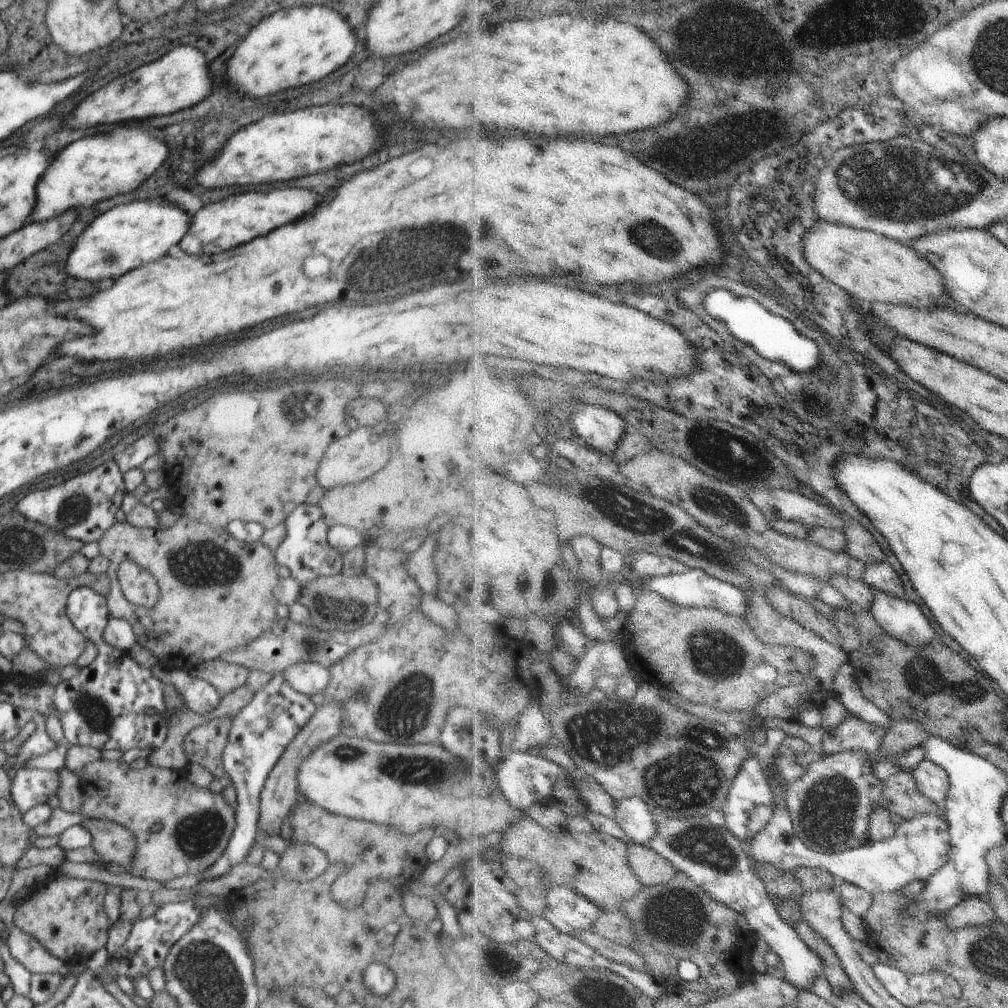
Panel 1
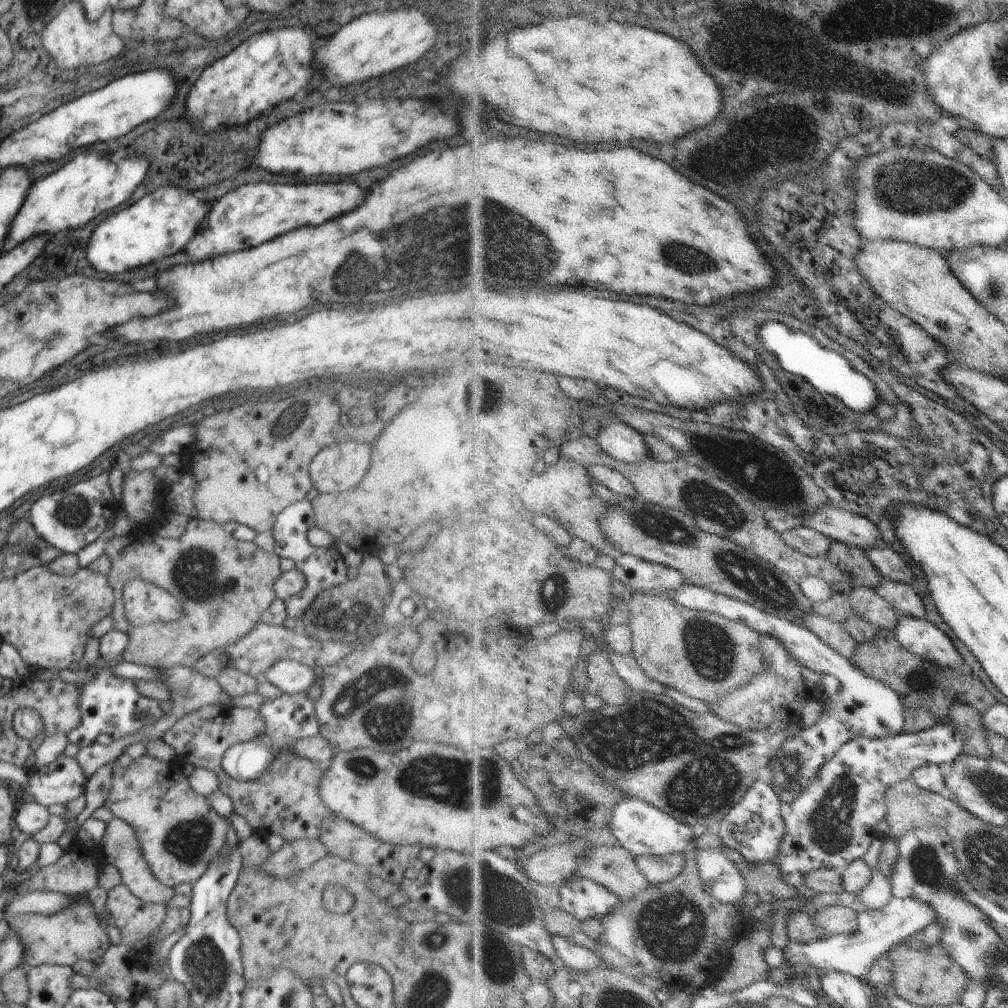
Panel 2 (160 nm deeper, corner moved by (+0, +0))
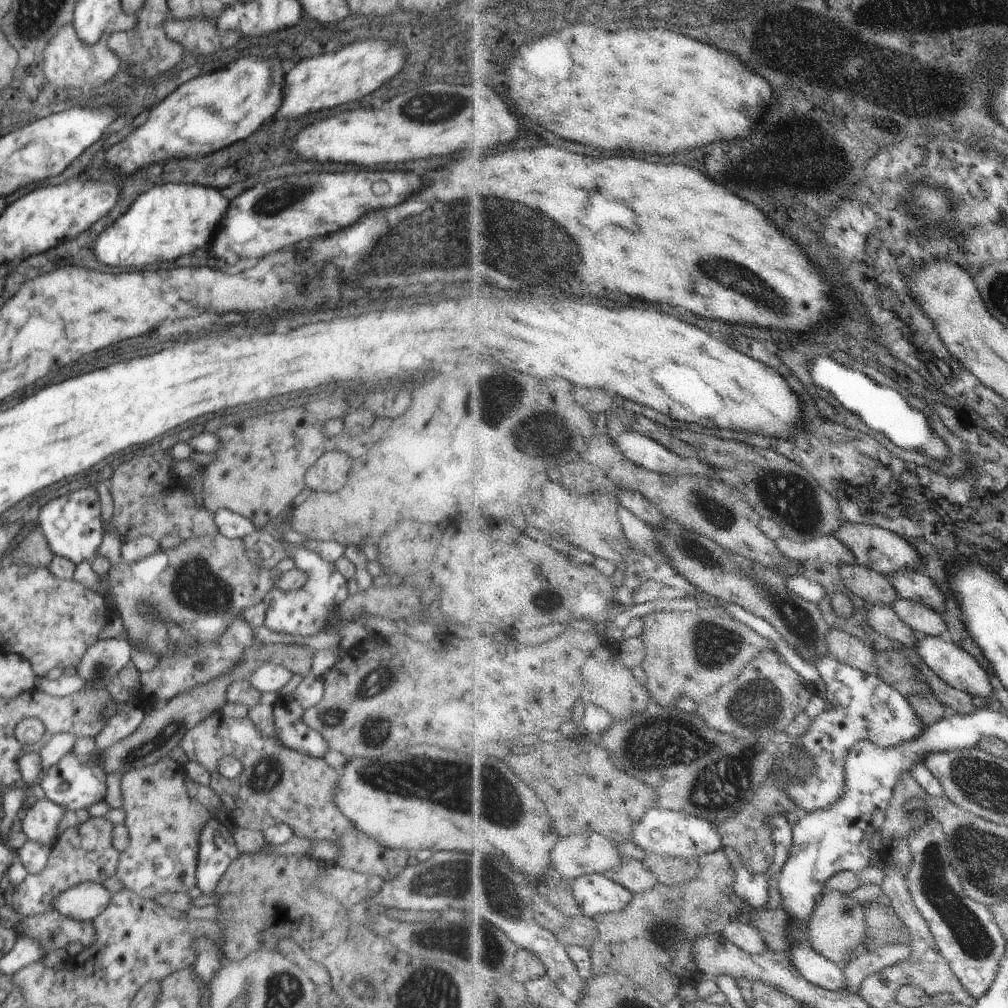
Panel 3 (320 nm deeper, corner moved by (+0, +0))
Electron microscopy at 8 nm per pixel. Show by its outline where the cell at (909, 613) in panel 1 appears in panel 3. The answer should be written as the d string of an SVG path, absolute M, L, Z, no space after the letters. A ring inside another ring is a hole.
M926 637L917 644L914 650L922 657L922 660L950 686L968 693L969 695L982 696L989 701L995 692L990 677L982 668L975 657L966 652L961 645L950 641L947 637Z

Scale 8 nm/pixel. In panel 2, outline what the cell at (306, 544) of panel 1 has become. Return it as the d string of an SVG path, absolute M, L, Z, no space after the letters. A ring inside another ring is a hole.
M302 499L282 510L275 518L275 523L271 530L275 540L275 554L280 559L292 558L295 562L295 568L300 570L306 579L304 590L301 590L298 595L283 600L288 619L300 619L302 621L304 614L306 614L309 606L316 600L318 595L346 582L346 578L342 576L347 567L343 556L333 547L315 547L307 541L308 530L314 526L311 502L307 499Z

